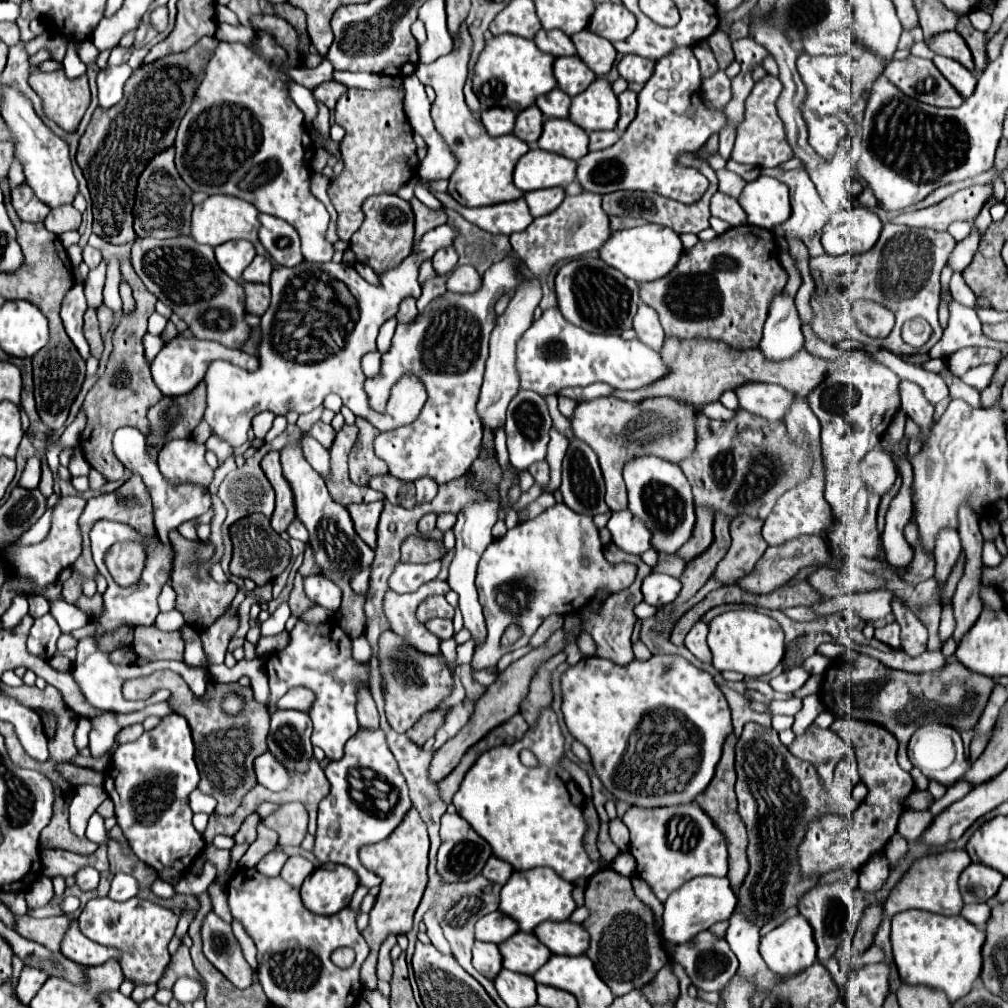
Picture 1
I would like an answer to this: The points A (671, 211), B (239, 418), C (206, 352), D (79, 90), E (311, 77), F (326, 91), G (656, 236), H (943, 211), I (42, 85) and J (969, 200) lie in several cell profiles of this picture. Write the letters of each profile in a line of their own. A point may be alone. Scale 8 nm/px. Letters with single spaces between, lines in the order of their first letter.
A
B
C
D I
E
F
G
H J

